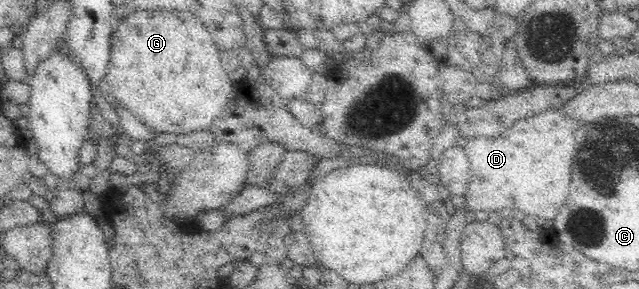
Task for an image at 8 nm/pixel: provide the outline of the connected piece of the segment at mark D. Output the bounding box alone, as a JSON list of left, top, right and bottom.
[461,106,581,222]

